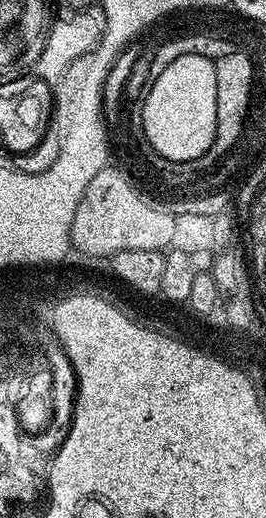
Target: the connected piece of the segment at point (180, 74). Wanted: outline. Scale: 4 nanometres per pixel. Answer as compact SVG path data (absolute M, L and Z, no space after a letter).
M179 56L160 73L143 104L146 140L169 161L194 161L211 148L216 127L215 61L205 56Z

